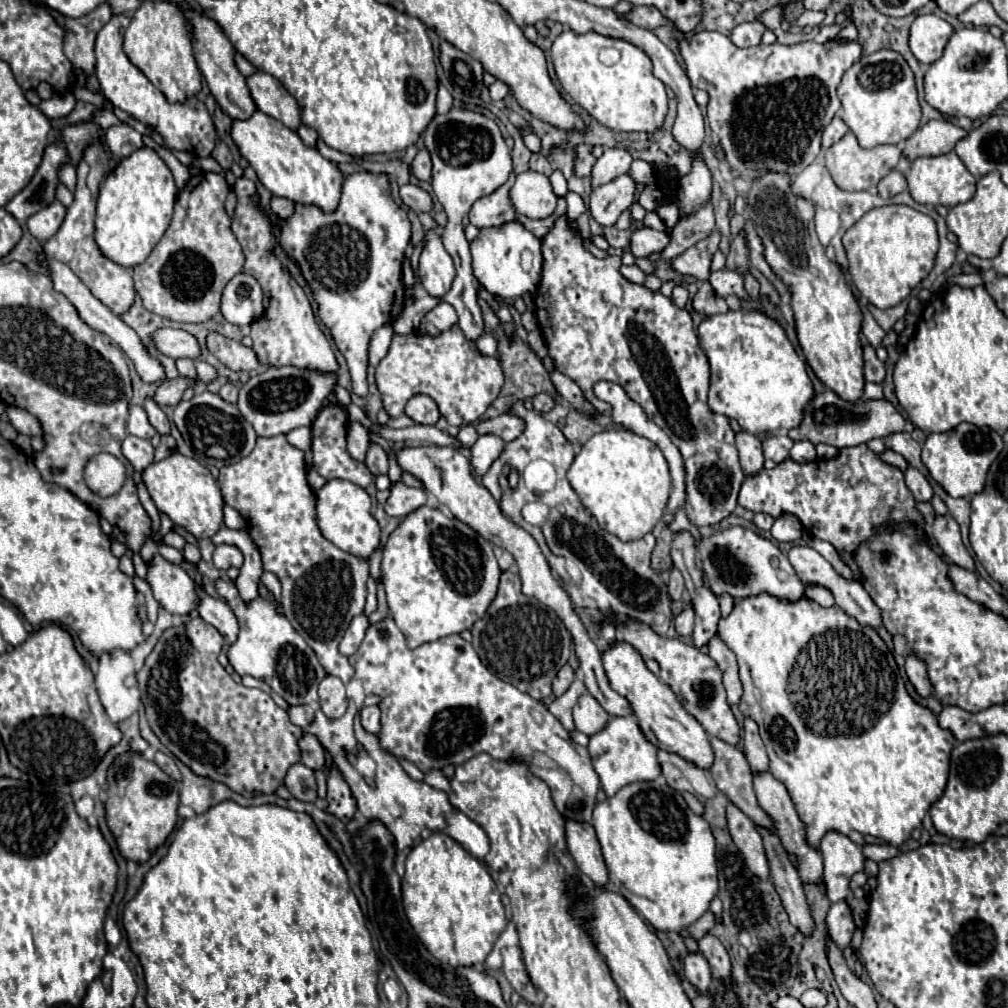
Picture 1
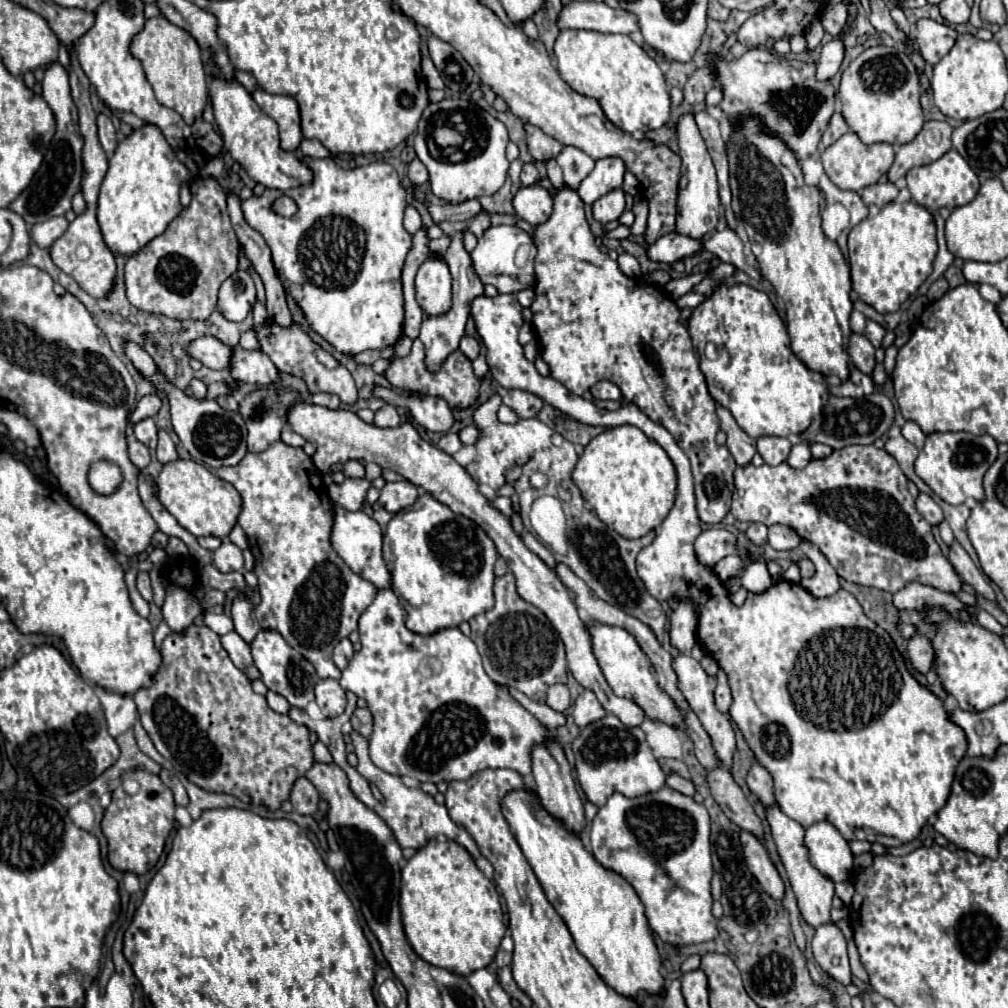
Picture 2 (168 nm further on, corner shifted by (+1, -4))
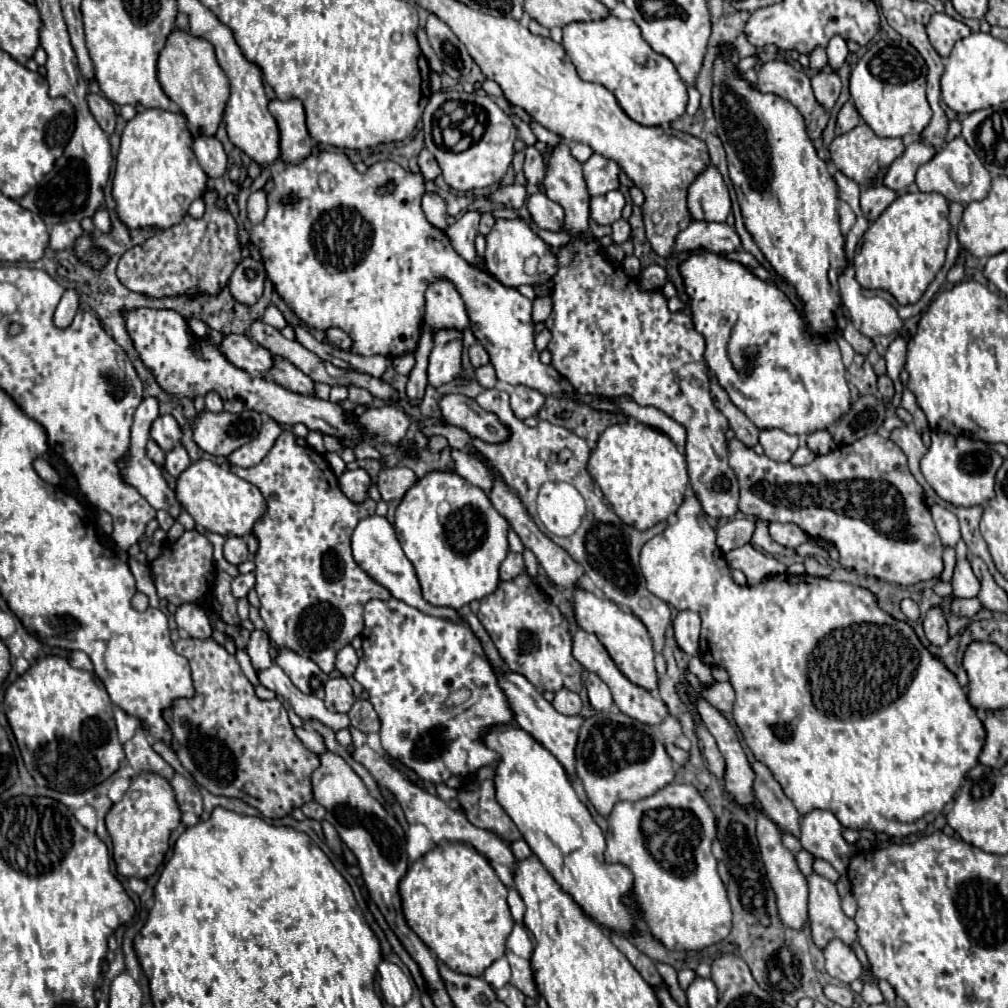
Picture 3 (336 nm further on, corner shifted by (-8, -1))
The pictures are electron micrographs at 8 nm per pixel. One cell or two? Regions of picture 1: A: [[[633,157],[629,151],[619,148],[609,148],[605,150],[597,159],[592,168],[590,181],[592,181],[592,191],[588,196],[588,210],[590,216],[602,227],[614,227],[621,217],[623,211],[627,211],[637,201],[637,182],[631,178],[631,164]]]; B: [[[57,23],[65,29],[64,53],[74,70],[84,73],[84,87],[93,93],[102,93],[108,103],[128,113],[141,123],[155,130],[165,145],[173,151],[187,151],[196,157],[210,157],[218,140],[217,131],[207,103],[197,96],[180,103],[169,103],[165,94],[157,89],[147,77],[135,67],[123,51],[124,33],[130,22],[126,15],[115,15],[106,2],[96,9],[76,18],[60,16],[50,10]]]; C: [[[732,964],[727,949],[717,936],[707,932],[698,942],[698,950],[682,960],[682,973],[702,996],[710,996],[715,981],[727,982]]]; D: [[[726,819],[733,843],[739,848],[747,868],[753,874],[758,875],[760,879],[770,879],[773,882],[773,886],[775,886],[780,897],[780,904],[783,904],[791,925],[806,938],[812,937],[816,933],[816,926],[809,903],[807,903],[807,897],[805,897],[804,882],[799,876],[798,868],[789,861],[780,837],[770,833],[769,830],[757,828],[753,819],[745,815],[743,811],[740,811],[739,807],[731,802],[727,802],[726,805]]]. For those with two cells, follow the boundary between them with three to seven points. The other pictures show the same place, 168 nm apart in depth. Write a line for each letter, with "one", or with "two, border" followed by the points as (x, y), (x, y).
A: two, border (628, 172), (619, 174), (607, 182), (598, 183), (592, 188)
B: two, border (114, 14), (98, 31), (94, 40), (95, 73), (100, 92)
C: two, border (697, 950), (708, 962), (711, 976), (715, 980)
D: two, border (758, 828), (769, 868), (769, 878)

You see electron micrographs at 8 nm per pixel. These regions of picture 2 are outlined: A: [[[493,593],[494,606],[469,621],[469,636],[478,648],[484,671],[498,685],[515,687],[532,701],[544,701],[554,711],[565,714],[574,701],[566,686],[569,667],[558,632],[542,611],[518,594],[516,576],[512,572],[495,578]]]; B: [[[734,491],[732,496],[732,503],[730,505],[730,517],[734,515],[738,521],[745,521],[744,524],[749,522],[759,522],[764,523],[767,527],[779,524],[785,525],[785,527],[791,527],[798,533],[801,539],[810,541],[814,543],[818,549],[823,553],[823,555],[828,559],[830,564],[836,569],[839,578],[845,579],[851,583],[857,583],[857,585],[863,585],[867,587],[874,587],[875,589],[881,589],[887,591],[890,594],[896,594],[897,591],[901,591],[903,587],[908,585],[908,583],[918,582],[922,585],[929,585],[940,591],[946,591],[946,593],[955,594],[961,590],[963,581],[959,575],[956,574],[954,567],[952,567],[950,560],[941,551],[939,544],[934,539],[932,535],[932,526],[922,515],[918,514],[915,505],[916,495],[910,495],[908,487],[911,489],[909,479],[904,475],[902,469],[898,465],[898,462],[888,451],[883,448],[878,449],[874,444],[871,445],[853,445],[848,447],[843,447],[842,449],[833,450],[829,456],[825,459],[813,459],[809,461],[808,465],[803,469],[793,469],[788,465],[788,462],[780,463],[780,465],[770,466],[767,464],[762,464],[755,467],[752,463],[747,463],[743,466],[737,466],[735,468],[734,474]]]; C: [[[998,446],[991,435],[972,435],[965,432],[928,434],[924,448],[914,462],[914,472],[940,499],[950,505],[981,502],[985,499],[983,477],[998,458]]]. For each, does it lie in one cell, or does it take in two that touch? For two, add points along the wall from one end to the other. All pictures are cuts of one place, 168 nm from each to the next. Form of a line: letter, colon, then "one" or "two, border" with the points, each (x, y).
A: two, border (565, 684), (552, 684), (546, 690), (544, 701)
B: one
C: one

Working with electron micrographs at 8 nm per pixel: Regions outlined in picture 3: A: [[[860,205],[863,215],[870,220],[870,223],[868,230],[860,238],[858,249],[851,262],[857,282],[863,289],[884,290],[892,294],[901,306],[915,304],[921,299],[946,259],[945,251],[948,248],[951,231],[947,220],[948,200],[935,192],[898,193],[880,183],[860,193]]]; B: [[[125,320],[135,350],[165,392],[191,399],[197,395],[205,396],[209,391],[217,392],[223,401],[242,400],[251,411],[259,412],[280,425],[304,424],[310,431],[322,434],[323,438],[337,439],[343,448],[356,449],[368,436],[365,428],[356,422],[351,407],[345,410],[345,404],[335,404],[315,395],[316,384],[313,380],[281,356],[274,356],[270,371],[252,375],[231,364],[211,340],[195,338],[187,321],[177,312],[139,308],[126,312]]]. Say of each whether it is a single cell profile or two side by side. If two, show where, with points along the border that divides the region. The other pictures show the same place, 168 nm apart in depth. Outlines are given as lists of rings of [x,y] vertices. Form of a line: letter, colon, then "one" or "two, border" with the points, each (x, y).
A: two, border (899, 193), (885, 209), (870, 222)
B: two, border (263, 374), (265, 377), (292, 391), (314, 394)

